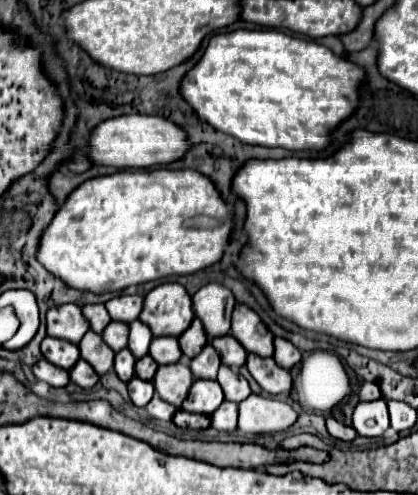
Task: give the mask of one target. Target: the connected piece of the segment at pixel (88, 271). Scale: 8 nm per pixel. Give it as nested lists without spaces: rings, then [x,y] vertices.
[[[193,169],[117,171],[81,183],[55,213],[39,245],[39,261],[69,287],[107,293],[169,275],[189,275],[221,261],[235,229],[235,209],[223,201],[215,183]]]

